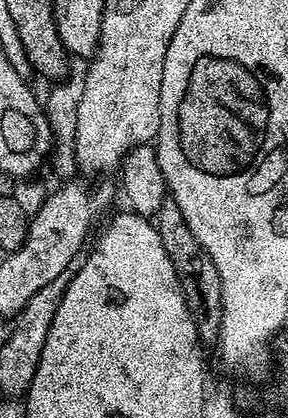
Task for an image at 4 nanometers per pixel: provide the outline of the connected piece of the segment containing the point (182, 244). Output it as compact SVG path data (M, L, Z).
M164 200L155 215L154 224L166 247L166 255L170 255L174 263L174 271L180 280L180 290L186 299L186 307L190 315L196 320L201 342L215 342L219 338L222 323L222 279L218 279L218 267L214 267L214 259L210 259L202 243L194 239L194 231L190 231L176 201Z

